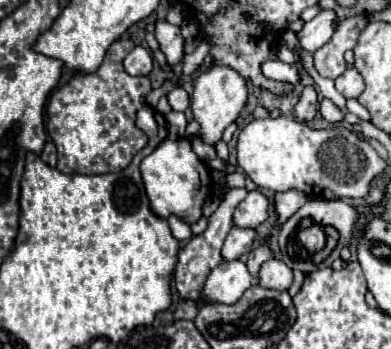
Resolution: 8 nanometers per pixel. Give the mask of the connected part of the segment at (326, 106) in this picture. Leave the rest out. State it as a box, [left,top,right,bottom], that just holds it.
[319,99,344,123]

